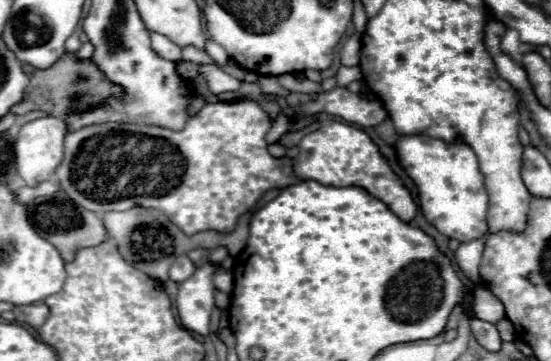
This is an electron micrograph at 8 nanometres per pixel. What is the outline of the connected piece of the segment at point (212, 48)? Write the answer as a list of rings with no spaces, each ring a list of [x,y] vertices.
[[[208,40],[208,42],[206,42],[206,52],[208,52],[218,64],[226,64],[226,60],[228,60],[228,54],[224,52],[224,48],[220,48],[214,40]]]

